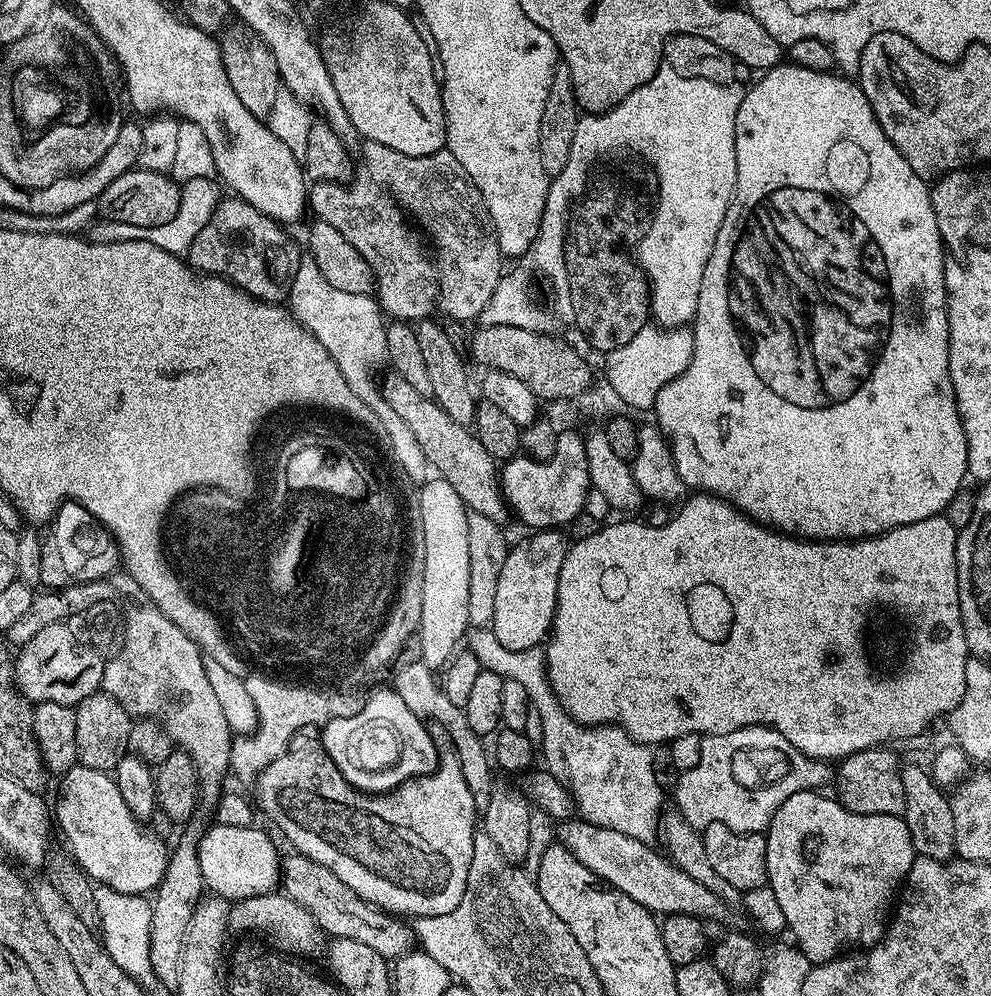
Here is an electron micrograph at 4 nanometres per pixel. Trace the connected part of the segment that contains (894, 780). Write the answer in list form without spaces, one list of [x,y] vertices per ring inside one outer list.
[[[881,746],[879,748],[867,748],[866,750],[862,750],[861,752],[856,752],[852,756],[848,756],[846,759],[839,761],[837,770],[834,772],[834,784],[836,780],[836,792],[835,795],[838,797],[840,805],[846,810],[850,810],[851,812],[857,812],[858,814],[886,814],[887,816],[903,816],[905,810],[907,810],[906,806],[906,794],[904,793],[904,787],[902,786],[902,778],[900,777],[900,769],[902,767],[902,760],[899,760],[898,757],[895,756],[894,753],[891,752],[891,747]]]

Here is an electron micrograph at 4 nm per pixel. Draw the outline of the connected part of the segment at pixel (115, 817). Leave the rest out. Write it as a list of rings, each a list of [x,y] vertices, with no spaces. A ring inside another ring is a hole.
[[[82,763],[69,772],[63,773],[60,784],[60,797],[54,800],[54,824],[64,835],[68,843],[67,851],[89,879],[100,886],[118,890],[122,894],[144,896],[160,887],[164,879],[164,871],[170,855],[169,845],[164,845],[152,832],[147,832],[145,825],[130,814],[130,806],[126,806],[122,794],[118,794],[115,779],[109,773],[90,770]]]

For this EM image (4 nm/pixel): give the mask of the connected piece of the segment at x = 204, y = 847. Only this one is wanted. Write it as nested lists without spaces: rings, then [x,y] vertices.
[[[213,823],[211,827],[208,833],[201,835],[198,850],[204,887],[209,893],[235,902],[277,891],[282,852],[259,826],[247,828]]]

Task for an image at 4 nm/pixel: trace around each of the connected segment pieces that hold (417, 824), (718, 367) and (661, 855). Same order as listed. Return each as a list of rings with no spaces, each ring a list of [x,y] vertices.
[[[320,746],[295,748],[283,752],[254,780],[255,803],[258,808],[260,803],[295,851],[318,866],[326,866],[373,908],[400,918],[450,914],[462,902],[478,831],[478,805],[466,778],[462,778],[460,761],[448,757],[428,776],[416,776],[391,792],[369,794],[351,785]]]
[[[781,62],[781,63],[779,63],[779,64],[777,64],[777,65],[776,65],[776,67],[774,67],[774,68],[770,68],[770,69],[767,69],[767,71],[765,71],[765,72],[764,72],[764,73],[763,73],[763,75],[761,75],[761,76],[764,76],[764,77],[762,77],[762,78],[761,78],[761,80],[760,80],[760,81],[758,81],[758,82],[757,82],[757,84],[756,84],[756,85],[754,85],[754,86],[753,86],[753,88],[751,88],[751,87],[749,87],[749,88],[748,88],[748,89],[747,89],[747,91],[745,91],[745,94],[744,94],[744,97],[743,97],[743,98],[742,98],[742,102],[741,102],[741,103],[740,103],[740,105],[739,105],[739,106],[738,106],[738,114],[737,114],[737,115],[736,115],[736,117],[735,117],[735,118],[734,118],[734,150],[735,150],[735,151],[736,151],[736,189],[735,189],[735,190],[734,190],[734,194],[733,194],[733,195],[732,195],[732,201],[731,201],[731,202],[730,202],[730,206],[729,206],[729,207],[728,207],[728,209],[727,209],[727,210],[726,210],[726,218],[722,218],[722,226],[721,226],[721,227],[720,227],[720,229],[719,229],[719,230],[718,230],[718,238],[717,238],[717,239],[716,239],[716,245],[715,245],[715,246],[714,246],[714,250],[713,250],[713,251],[712,251],[712,253],[711,253],[711,254],[710,254],[710,262],[706,262],[706,266],[705,266],[705,267],[704,267],[704,277],[703,277],[703,278],[702,278],[702,286],[701,286],[701,287],[700,287],[700,289],[699,289],[699,290],[698,290],[698,306],[697,306],[697,307],[696,307],[696,319],[695,319],[695,321],[694,321],[694,323],[693,323],[693,324],[692,324],[692,325],[691,325],[691,330],[692,330],[692,333],[693,333],[693,334],[694,334],[694,358],[690,358],[690,366],[686,366],[686,370],[682,370],[682,374],[681,374],[681,375],[680,375],[680,376],[679,376],[679,377],[678,377],[678,378],[674,378],[674,382],[670,382],[670,383],[669,383],[669,384],[667,384],[667,385],[666,385],[666,386],[662,386],[662,390],[660,390],[660,391],[659,391],[659,392],[658,392],[658,398],[657,398],[657,399],[656,399],[656,407],[655,407],[655,409],[654,409],[654,415],[656,415],[656,417],[654,417],[654,420],[655,420],[655,423],[656,423],[656,424],[657,424],[657,425],[658,425],[658,427],[659,427],[659,429],[660,429],[660,431],[661,431],[661,432],[663,432],[663,433],[664,433],[664,435],[665,435],[665,437],[666,437],[666,439],[667,439],[667,441],[668,441],[668,444],[669,444],[669,446],[670,446],[670,447],[672,447],[672,457],[673,457],[673,458],[674,458],[674,466],[675,466],[675,467],[676,467],[676,469],[677,469],[677,470],[678,470],[678,474],[679,474],[679,475],[680,475],[680,477],[681,477],[681,478],[682,478],[682,482],[683,482],[683,483],[684,483],[684,486],[685,486],[685,489],[688,489],[688,490],[695,490],[695,491],[696,491],[696,492],[697,492],[697,493],[700,493],[700,494],[707,494],[707,495],[709,495],[709,496],[718,496],[718,497],[720,497],[720,499],[721,499],[721,500],[727,500],[727,501],[728,501],[728,503],[729,503],[729,504],[732,504],[732,505],[734,505],[734,507],[736,507],[736,508],[738,508],[738,509],[740,509],[740,511],[742,511],[742,512],[744,512],[744,513],[745,513],[745,514],[747,514],[747,516],[749,516],[749,518],[750,518],[750,519],[752,519],[752,520],[757,520],[757,521],[758,521],[758,523],[760,523],[760,524],[763,524],[763,525],[765,525],[765,526],[767,526],[767,527],[769,527],[769,528],[775,528],[775,529],[777,529],[777,530],[779,530],[779,531],[782,531],[782,532],[787,532],[787,533],[789,533],[789,534],[791,534],[791,535],[793,535],[793,536],[799,536],[799,537],[801,537],[801,538],[803,538],[803,539],[806,539],[806,540],[863,540],[863,539],[864,539],[864,537],[865,537],[865,536],[879,536],[879,535],[880,535],[880,533],[881,533],[881,532],[889,532],[889,530],[891,530],[891,528],[897,528],[897,527],[898,527],[898,526],[906,526],[906,525],[907,525],[907,524],[909,524],[909,523],[910,523],[910,522],[918,522],[918,521],[919,521],[919,520],[925,520],[925,519],[926,519],[926,518],[930,518],[930,517],[931,517],[931,516],[938,516],[938,515],[941,515],[941,513],[943,513],[943,510],[944,510],[944,508],[945,508],[945,507],[946,507],[946,506],[947,506],[947,505],[948,505],[948,503],[949,503],[949,502],[950,502],[950,498],[954,498],[954,494],[958,494],[958,490],[959,490],[959,489],[960,489],[960,488],[963,488],[963,487],[965,487],[965,484],[966,484],[966,477],[967,477],[967,476],[968,476],[968,447],[967,447],[967,446],[966,446],[966,434],[965,434],[965,433],[964,433],[964,431],[963,431],[963,430],[962,430],[962,422],[961,422],[961,421],[960,421],[960,415],[959,415],[959,414],[958,414],[958,406],[957,406],[957,405],[956,405],[956,399],[955,399],[955,398],[954,398],[954,386],[953,386],[953,385],[952,385],[952,379],[951,379],[951,378],[950,378],[950,358],[949,358],[949,357],[948,357],[948,295],[947,295],[947,294],[946,294],[946,286],[945,286],[945,285],[944,285],[944,266],[945,266],[945,263],[946,263],[946,255],[945,255],[945,256],[944,256],[944,251],[946,251],[946,245],[945,245],[945,243],[944,243],[944,241],[943,241],[943,240],[941,240],[941,238],[940,238],[940,231],[939,231],[939,230],[938,230],[938,222],[937,222],[937,221],[936,221],[936,219],[935,219],[935,218],[934,218],[934,206],[933,206],[933,205],[932,205],[932,193],[931,193],[931,191],[930,191],[930,188],[929,188],[929,185],[928,185],[928,184],[927,184],[927,183],[926,183],[926,181],[925,181],[925,180],[924,180],[924,179],[922,179],[922,178],[921,178],[921,176],[919,176],[919,175],[918,175],[918,174],[914,174],[914,170],[910,170],[910,162],[906,162],[906,158],[902,158],[902,154],[901,154],[901,153],[900,153],[900,152],[899,152],[899,151],[898,151],[898,149],[897,149],[897,148],[896,148],[896,147],[895,147],[895,146],[894,146],[894,142],[890,142],[890,138],[886,138],[886,134],[885,134],[885,133],[884,133],[884,131],[883,131],[883,130],[882,130],[882,126],[881,126],[881,125],[880,125],[880,123],[879,123],[879,122],[878,122],[878,118],[877,118],[877,117],[876,117],[876,113],[877,113],[877,112],[876,112],[876,111],[875,111],[875,110],[873,110],[873,109],[872,109],[872,107],[871,107],[871,106],[870,106],[870,102],[869,102],[869,101],[868,101],[868,99],[867,99],[867,98],[866,98],[866,94],[865,94],[865,93],[864,93],[864,90],[863,90],[863,87],[861,87],[861,85],[860,85],[860,84],[859,84],[859,83],[856,83],[856,84],[851,84],[851,82],[850,82],[850,81],[848,81],[848,80],[843,80],[843,78],[844,78],[844,79],[848,79],[848,78],[845,78],[845,77],[844,77],[844,76],[843,76],[843,75],[840,75],[840,76],[841,76],[841,77],[840,77],[840,76],[832,76],[832,75],[833,75],[833,73],[832,73],[832,72],[831,72],[831,71],[826,71],[826,72],[819,72],[819,71],[818,71],[818,70],[810,70],[810,69],[809,69],[809,68],[803,68],[803,66],[802,66],[802,65],[801,65],[801,64],[798,64],[798,63],[795,63],[795,62],[789,62],[789,64],[787,64],[787,62]]]
[[[571,818],[559,825],[559,843],[564,845],[586,870],[590,870],[599,880],[603,880],[622,894],[634,898],[638,906],[647,912],[661,917],[674,914],[686,914],[705,922],[724,920],[730,914],[730,908],[719,900],[718,896],[690,878],[669,859],[663,851],[655,852],[651,843],[630,838],[622,830],[610,830],[606,826],[594,826],[583,818]]]

